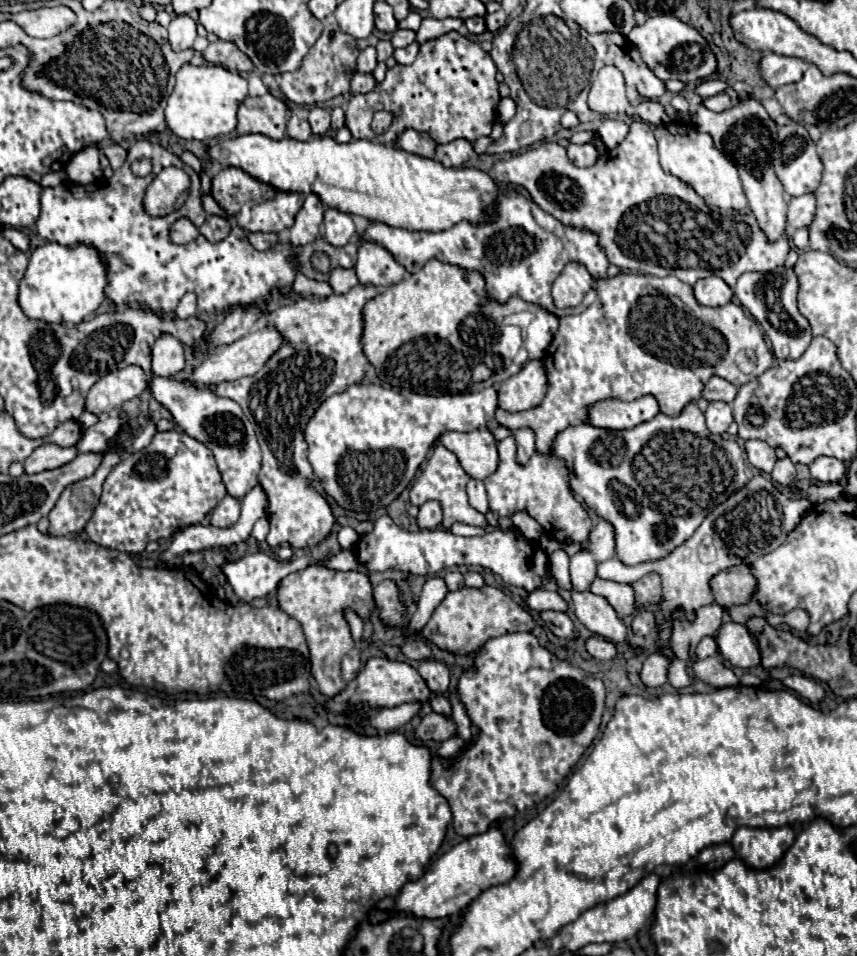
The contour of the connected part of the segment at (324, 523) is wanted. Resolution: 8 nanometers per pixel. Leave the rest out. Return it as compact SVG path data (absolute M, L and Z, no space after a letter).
M356 284L346 294L332 292L322 300L300 298L270 312L268 322L284 334L284 346L256 376L222 382L216 387L218 396L240 404L248 420L258 428L258 442L264 454L258 482L268 496L268 546L290 544L294 548L312 548L324 542L334 528L336 518L330 504L310 486L314 472L308 462L304 428L312 412L316 412L328 396L364 382L364 376L372 366L360 344L364 332L364 304L378 292L378 286Z

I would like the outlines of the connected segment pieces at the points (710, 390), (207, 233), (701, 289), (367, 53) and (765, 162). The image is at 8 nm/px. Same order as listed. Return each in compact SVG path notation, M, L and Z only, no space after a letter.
M714 376L714 378L706 384L702 396L704 396L706 400L710 400L710 402L722 400L722 402L728 402L728 404L730 404L730 402L736 398L736 392L738 392L738 388L736 388L734 384L730 384L728 380L722 380L722 378L718 378L718 376Z
M208 216L200 228L200 234L210 242L224 240L228 236L228 232L230 232L230 222L220 216Z
M710 276L704 280L698 280L694 286L694 298L702 304L702 306L724 306L730 302L732 298L732 290L726 286L726 282L718 276Z
M368 46L358 56L358 72L374 72L378 60L376 60L376 48Z
M750 98L742 100L738 106L714 114L704 106L698 106L696 114L692 116L692 122L700 132L708 132L714 138L714 144L724 152L728 160L732 160L736 166L740 166L740 180L744 184L744 194L750 202L750 210L754 212L758 226L766 234L770 242L780 240L786 232L786 202L784 202L784 188L780 180L774 174L772 168L772 134L776 134L776 124L766 114L764 106Z

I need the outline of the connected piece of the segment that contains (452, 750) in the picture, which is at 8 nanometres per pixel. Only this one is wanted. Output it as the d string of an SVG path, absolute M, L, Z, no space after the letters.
M452 736L452 738L448 738L448 740L444 740L444 742L440 744L438 754L444 756L444 758L454 758L462 748L464 748L464 740L458 738L458 736Z

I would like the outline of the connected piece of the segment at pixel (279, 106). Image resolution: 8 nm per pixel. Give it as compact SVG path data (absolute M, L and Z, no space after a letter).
M264 94L258 98L246 98L238 108L238 126L236 134L264 134L274 140L282 140L286 136L286 122L290 110L272 94Z

